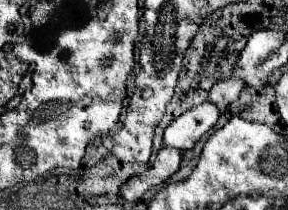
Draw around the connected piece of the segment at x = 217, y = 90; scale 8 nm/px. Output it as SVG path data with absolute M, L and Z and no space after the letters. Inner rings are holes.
M230 77L230 79L224 79L224 81L218 81L216 85L212 85L210 93L208 93L208 99L212 103L216 103L216 107L220 111L226 111L226 107L238 99L240 91L244 89L244 81L236 79L236 77Z

